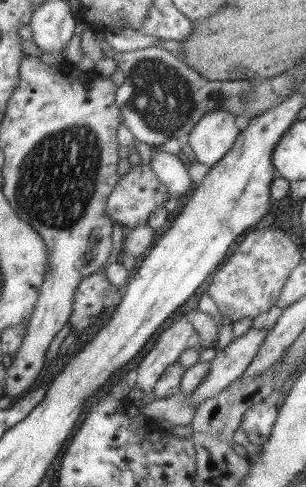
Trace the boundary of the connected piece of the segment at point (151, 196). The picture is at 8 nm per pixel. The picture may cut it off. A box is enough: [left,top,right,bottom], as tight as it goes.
[106,164,168,231]

